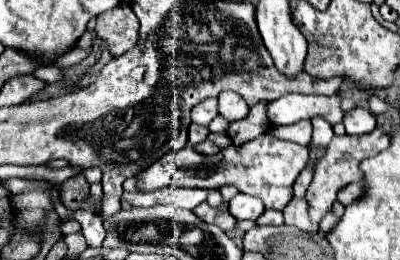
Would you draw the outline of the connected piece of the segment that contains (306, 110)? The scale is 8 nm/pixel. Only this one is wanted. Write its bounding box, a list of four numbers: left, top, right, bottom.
[268,94,342,126]

